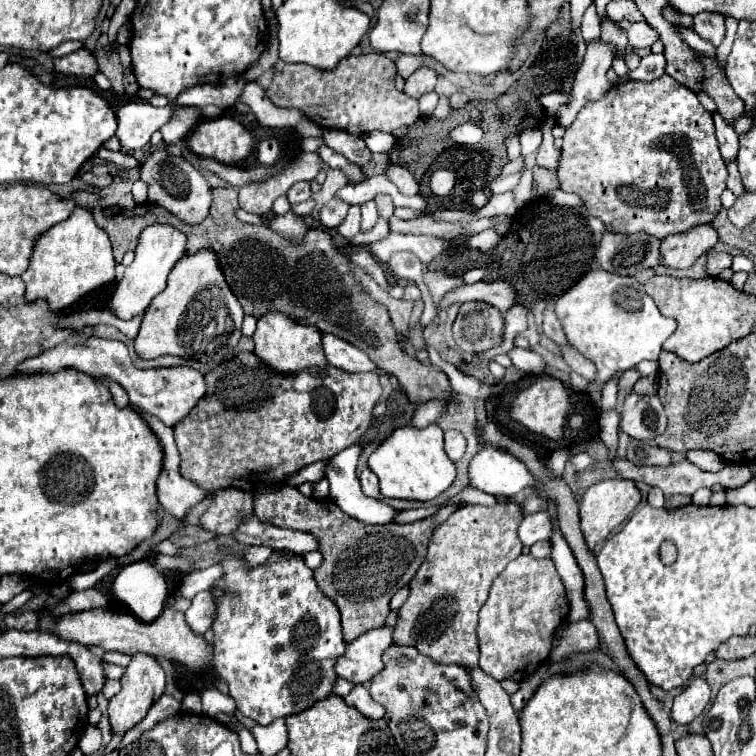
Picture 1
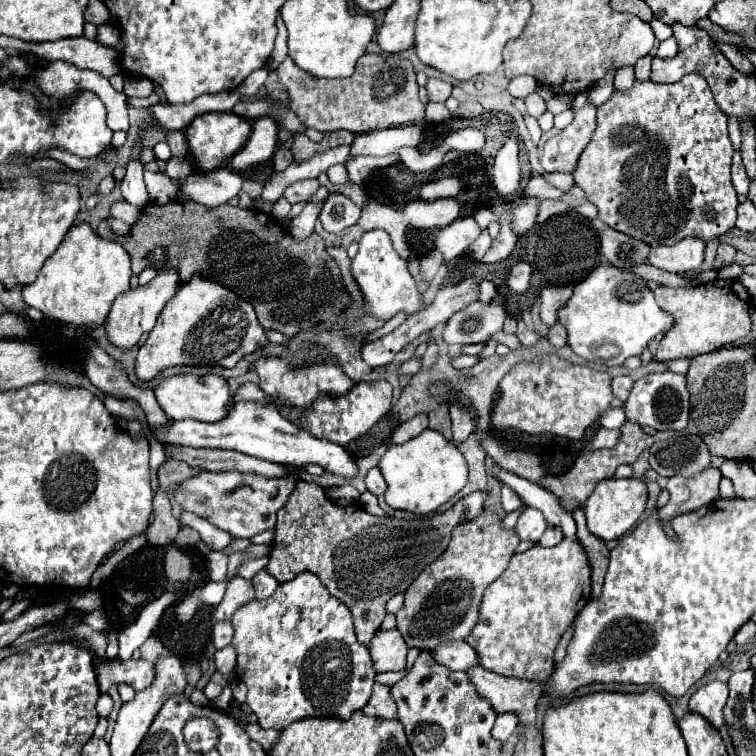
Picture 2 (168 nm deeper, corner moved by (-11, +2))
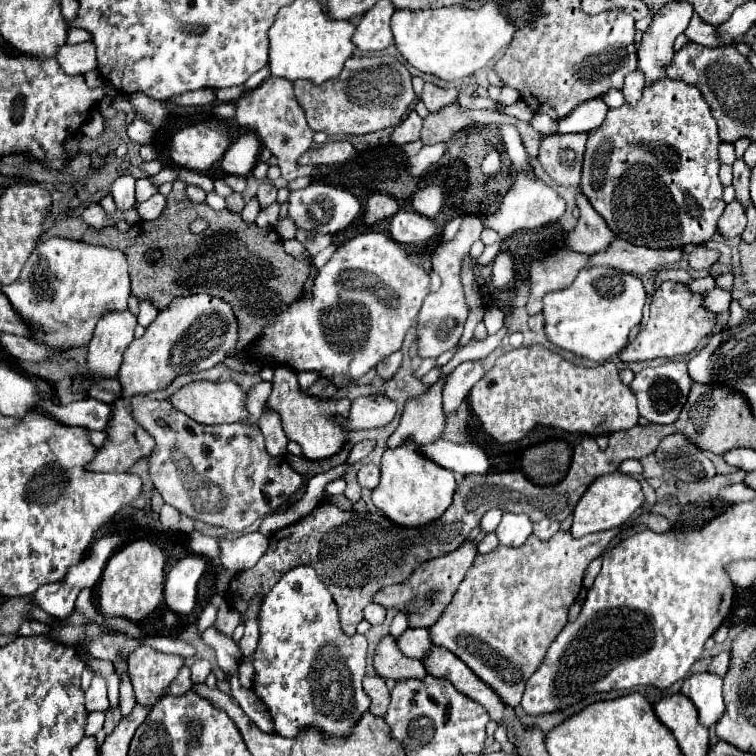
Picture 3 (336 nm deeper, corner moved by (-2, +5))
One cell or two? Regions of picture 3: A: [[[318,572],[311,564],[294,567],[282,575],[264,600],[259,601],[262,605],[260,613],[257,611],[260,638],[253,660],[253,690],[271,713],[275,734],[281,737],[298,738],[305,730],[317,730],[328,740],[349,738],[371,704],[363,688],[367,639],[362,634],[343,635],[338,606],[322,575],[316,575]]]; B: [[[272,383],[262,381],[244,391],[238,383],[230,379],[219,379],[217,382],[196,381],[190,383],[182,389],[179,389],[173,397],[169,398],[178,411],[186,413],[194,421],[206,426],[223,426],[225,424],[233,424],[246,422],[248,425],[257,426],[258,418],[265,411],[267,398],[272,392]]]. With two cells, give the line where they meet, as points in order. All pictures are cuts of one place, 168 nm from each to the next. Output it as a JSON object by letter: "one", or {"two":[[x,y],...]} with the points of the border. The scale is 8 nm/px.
{"A":"one","B":{"two":[[247,391],[245,393],[245,406],[248,417],[245,421]]}}

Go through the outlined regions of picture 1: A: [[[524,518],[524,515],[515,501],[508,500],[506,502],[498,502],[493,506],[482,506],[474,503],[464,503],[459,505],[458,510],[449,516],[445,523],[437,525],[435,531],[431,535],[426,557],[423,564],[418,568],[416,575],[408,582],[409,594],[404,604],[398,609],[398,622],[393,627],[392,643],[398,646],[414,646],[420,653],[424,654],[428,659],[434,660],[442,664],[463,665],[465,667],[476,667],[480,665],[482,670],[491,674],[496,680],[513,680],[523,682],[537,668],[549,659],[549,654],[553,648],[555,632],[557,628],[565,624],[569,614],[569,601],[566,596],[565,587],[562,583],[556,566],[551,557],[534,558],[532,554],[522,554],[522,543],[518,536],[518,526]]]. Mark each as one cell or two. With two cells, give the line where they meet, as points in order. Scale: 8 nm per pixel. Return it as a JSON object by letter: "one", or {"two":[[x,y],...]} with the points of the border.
{"A":{"two":[[521,554],[512,559],[491,582],[487,597],[479,608],[476,629],[478,665]]}}

